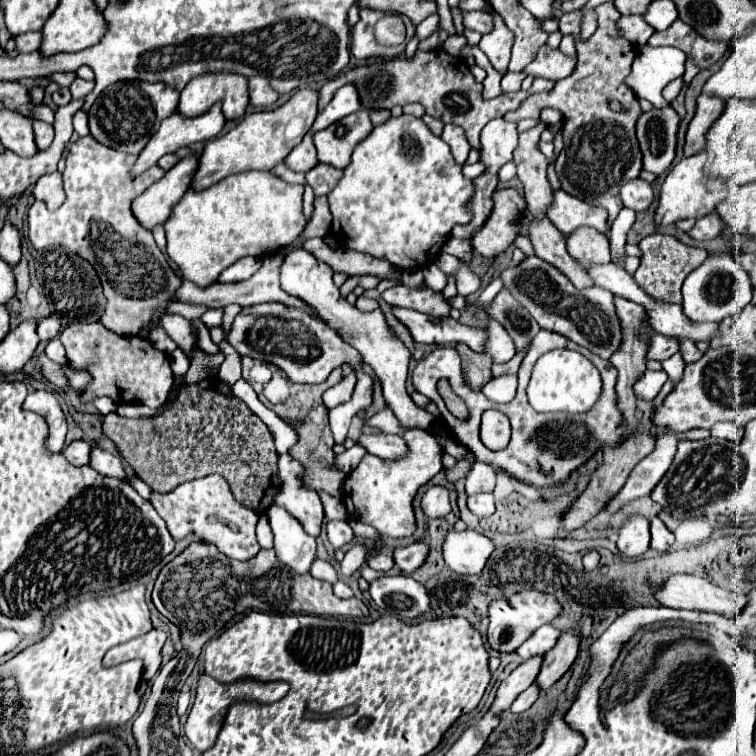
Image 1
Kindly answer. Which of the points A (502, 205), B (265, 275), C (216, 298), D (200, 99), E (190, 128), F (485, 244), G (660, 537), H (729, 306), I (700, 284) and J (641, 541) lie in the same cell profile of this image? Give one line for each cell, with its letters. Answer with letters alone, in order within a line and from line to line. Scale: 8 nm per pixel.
A F
B C
D
E
G
H I
J

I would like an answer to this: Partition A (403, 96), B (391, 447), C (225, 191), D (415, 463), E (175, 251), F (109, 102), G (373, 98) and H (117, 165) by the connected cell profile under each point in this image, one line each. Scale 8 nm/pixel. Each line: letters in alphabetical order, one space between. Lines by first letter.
A G
B
C E
D
F
H

